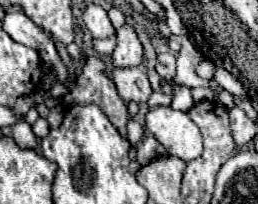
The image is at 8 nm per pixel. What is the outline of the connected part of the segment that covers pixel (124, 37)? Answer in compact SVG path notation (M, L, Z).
M124 25L116 31L118 45L112 53L114 67L138 67L142 63L142 43L136 37L136 31L130 25Z

